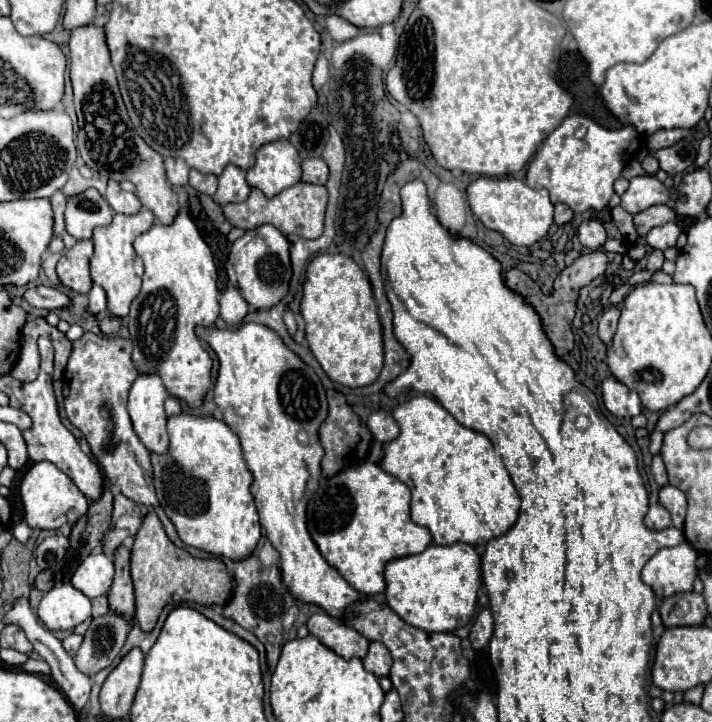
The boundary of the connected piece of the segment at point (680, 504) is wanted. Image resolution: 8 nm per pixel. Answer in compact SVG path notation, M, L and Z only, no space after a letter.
M665 485L665 487L659 491L659 503L671 513L673 527L683 529L685 511L687 511L687 499L685 499L683 491L677 489L677 487L673 487L673 485Z

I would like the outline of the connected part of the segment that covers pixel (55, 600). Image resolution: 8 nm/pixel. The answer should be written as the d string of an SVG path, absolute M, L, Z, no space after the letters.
M63 583L43 595L37 615L49 631L71 631L91 617L91 601L71 583Z

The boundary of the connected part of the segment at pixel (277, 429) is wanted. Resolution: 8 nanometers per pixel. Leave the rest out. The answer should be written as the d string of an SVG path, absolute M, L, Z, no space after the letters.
M241 323L239 329L197 327L195 333L219 359L213 399L223 413L223 421L241 439L247 467L255 477L251 493L261 527L265 527L267 539L281 555L283 585L293 599L319 605L331 617L343 621L345 609L367 597L355 591L323 559L307 529L307 503L319 487L321 457L325 455L319 443L319 427L327 417L321 379L267 325Z

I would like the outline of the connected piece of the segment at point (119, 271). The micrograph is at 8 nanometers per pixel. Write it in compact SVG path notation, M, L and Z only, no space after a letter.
M141 209L133 215L117 213L113 215L113 221L105 227L93 229L93 245L95 255L91 259L91 279L93 283L101 285L107 293L107 305L109 313L117 317L125 317L129 313L131 301L137 297L137 291L141 289L141 275L143 275L143 263L133 251L133 239L141 235L141 231L147 231L155 221L155 215L149 209Z

